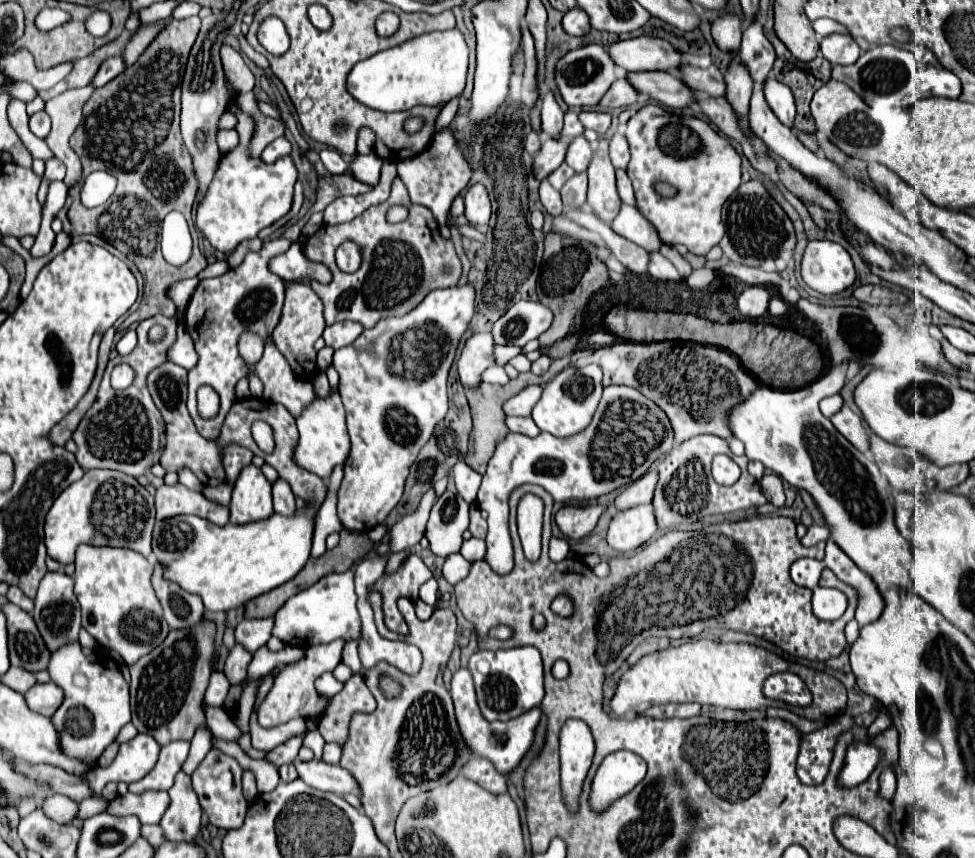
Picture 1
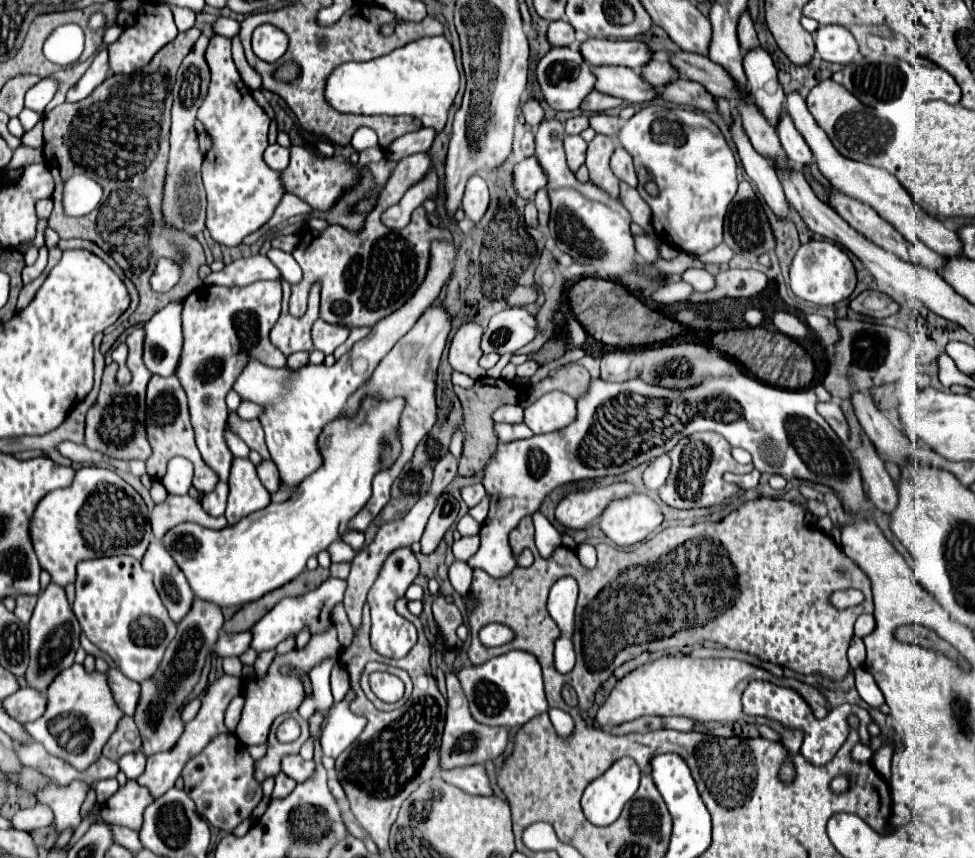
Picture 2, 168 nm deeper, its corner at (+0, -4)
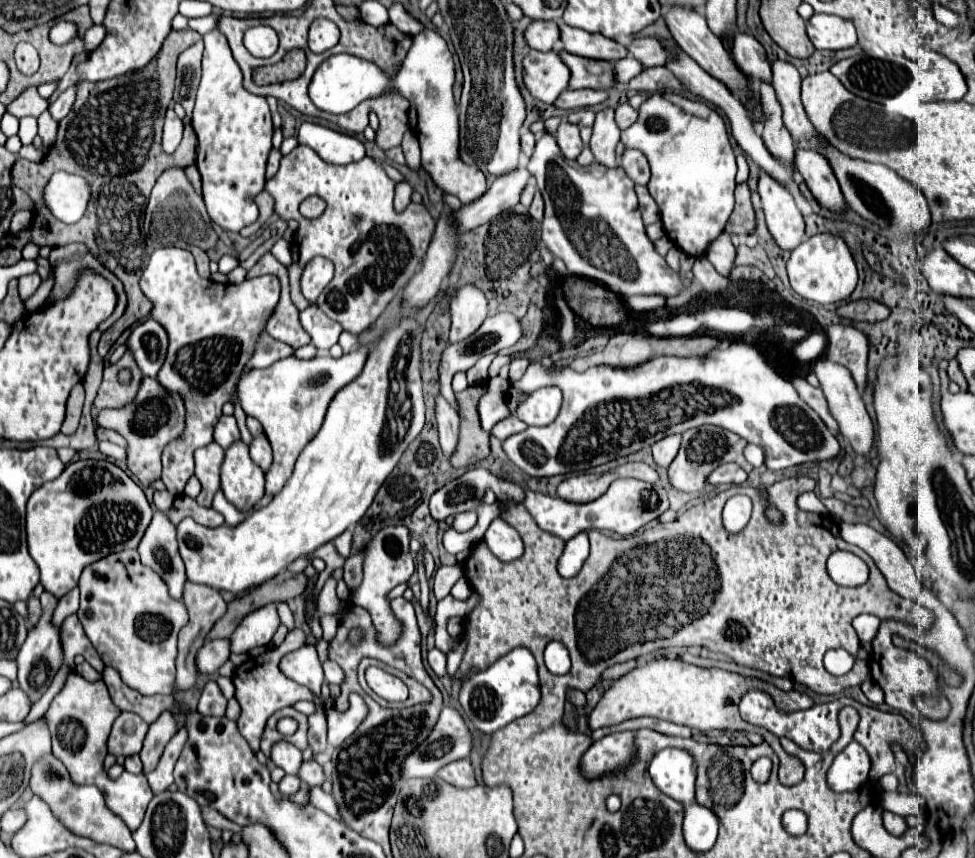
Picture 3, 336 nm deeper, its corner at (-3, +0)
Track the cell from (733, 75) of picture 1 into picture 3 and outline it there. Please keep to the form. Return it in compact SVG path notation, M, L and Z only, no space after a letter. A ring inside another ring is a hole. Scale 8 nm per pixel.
M765 172L759 176L759 196L763 202L767 228L777 246L785 252L795 250L795 246L799 246L805 238L805 222L795 198Z

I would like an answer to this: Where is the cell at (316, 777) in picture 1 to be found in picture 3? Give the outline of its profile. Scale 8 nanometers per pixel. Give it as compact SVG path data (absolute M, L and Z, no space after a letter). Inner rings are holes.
M285 740L275 744L275 748L271 750L271 760L273 760L275 766L283 768L285 774L297 774L299 766L303 762L301 752L295 746L291 746L289 742L285 742Z

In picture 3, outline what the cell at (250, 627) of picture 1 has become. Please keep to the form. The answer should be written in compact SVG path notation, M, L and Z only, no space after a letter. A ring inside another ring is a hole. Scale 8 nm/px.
M211 640L205 642L197 652L197 670L199 674L215 674L223 662L229 660L229 640Z

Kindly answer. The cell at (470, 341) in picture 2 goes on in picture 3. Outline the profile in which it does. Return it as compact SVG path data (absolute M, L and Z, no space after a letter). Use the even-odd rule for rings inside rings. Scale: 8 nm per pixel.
M473 284L461 286L449 304L449 312L451 312L449 342L459 342L473 334L487 318L487 298L483 290L479 290Z

